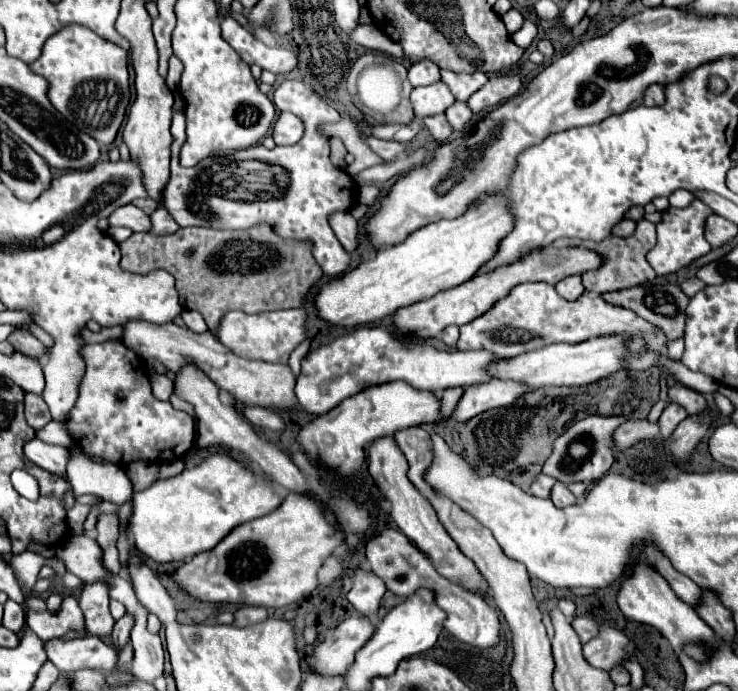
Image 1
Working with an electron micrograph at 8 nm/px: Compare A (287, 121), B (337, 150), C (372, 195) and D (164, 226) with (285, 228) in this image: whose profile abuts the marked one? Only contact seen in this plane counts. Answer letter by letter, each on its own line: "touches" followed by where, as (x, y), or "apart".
A: touches (303, 128)
B: touches (330, 157)
C: touches (357, 194)
D: touches (171, 215)

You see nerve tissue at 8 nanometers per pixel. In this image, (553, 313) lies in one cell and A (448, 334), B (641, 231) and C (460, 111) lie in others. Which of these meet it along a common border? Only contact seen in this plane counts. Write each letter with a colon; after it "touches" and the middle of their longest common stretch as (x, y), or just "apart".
A: touches (458, 337)
B: touches (592, 292)
C: apart

